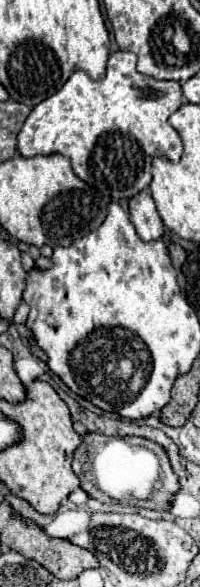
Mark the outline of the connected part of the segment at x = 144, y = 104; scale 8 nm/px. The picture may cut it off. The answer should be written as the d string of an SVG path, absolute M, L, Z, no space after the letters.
M114 51L110 53L106 77L100 81L92 81L88 73L76 71L64 83L64 87L52 97L38 103L22 131L18 133L18 151L24 157L36 155L54 155L60 153L70 159L74 173L96 187L100 193L108 195L112 201L130 199L142 189L146 189L152 181L150 163L154 155L168 157L170 161L178 161L182 155L182 139L178 131L168 123L168 117L184 103L180 83L176 81L156 81L152 77L144 77L136 71L136 55L130 51Z

